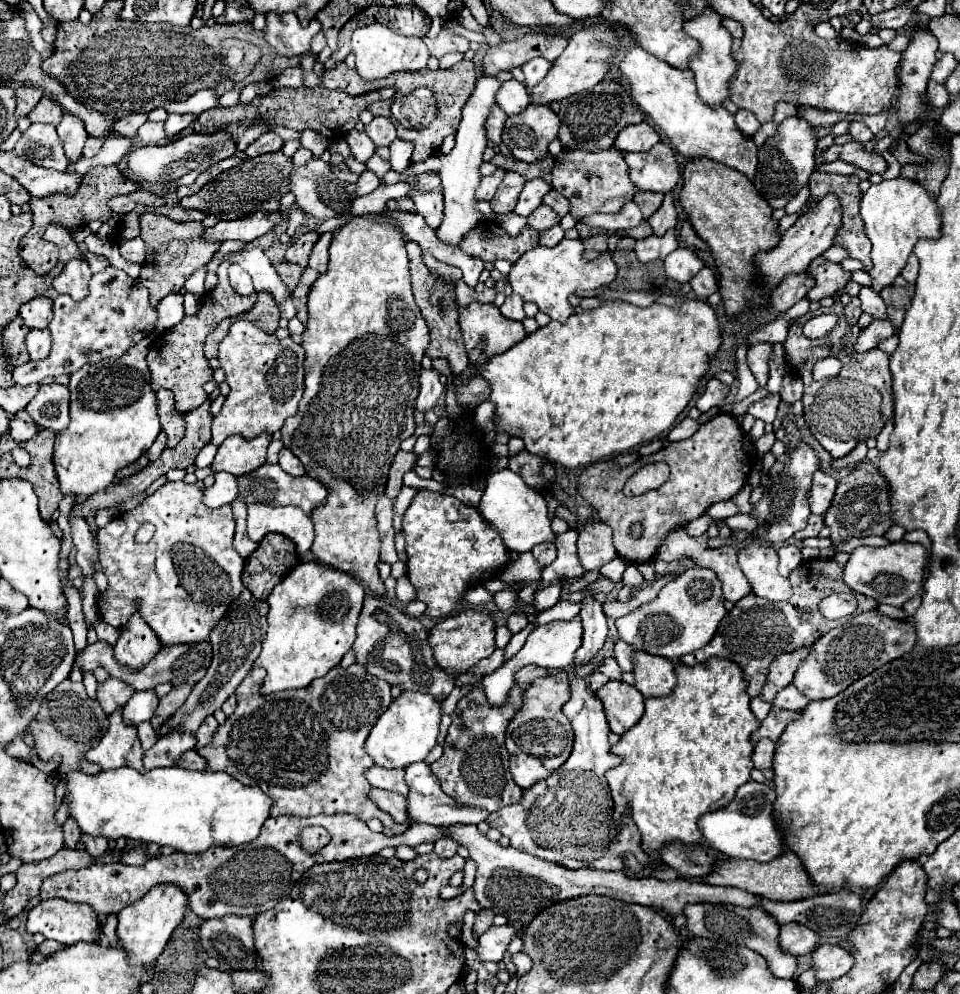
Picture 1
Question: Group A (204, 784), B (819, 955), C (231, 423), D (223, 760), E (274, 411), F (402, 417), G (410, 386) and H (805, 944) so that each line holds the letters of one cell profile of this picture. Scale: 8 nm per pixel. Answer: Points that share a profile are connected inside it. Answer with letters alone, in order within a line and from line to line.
A
B
C E
D
F G
H

